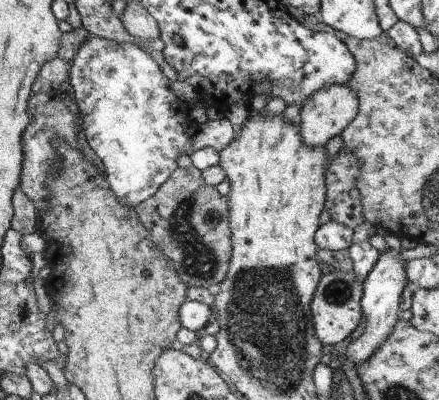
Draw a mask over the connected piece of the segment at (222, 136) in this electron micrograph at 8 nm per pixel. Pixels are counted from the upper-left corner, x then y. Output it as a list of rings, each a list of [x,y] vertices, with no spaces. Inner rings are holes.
[[[226,117],[221,120],[208,120],[199,125],[199,130],[191,138],[191,148],[211,147],[217,152],[221,152],[232,140],[237,127],[235,127]]]

